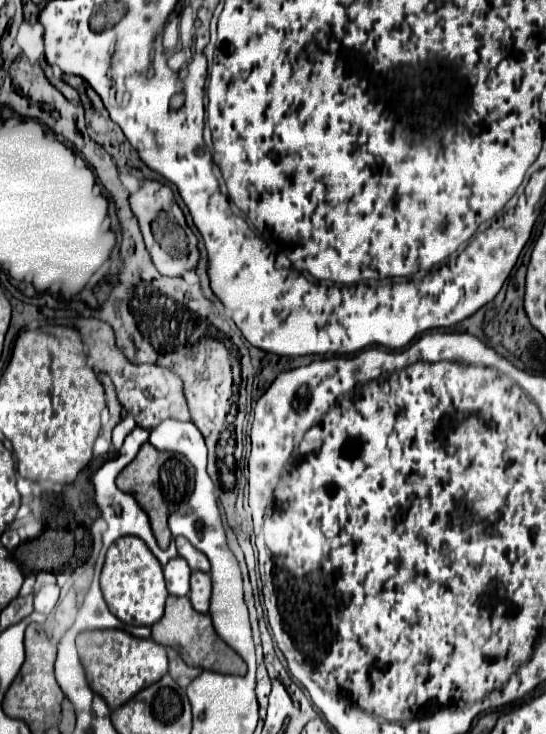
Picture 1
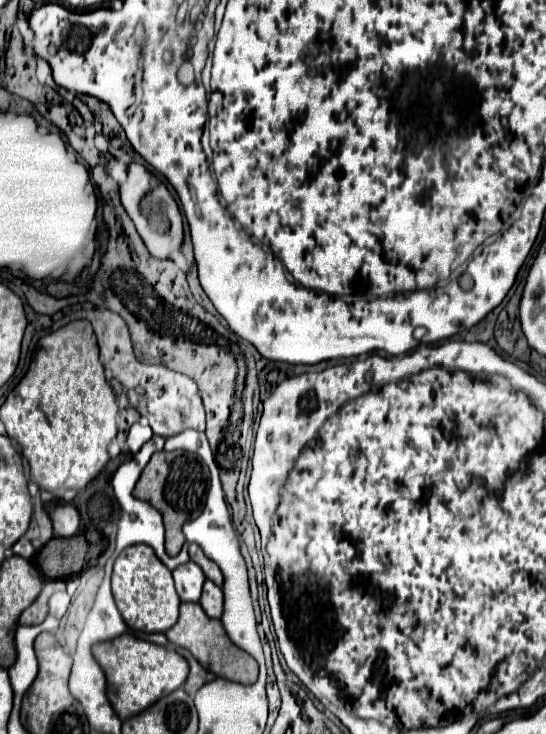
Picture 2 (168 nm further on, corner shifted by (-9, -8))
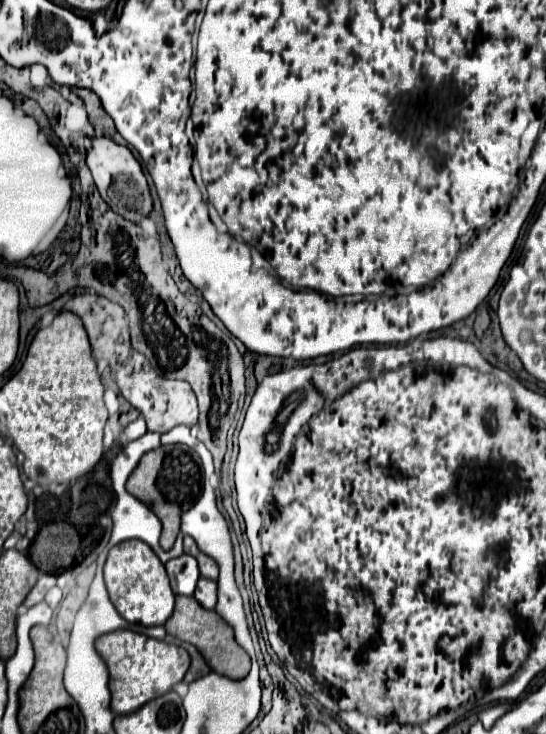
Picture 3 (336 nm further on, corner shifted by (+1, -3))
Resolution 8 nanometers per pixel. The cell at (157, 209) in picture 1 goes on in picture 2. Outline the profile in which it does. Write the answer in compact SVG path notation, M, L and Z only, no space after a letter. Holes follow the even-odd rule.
M130 162L126 172L128 172L128 178L126 178L126 182L120 184L122 206L126 208L128 216L132 218L146 248L158 258L170 258L170 252L178 250L182 244L182 216L180 216L180 210L178 210L174 198L170 196L166 184L162 184L142 164Z

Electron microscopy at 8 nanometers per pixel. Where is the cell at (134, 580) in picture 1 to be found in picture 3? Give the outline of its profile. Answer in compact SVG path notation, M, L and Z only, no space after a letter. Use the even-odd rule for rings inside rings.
M122 541L114 545L104 565L104 581L110 601L128 623L164 625L174 611L174 593L166 569L144 541Z

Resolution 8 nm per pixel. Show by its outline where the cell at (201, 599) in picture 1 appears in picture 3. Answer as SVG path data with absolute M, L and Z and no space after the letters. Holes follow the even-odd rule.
M200 577L196 591L194 591L194 597L204 609L214 609L214 605L216 605L216 583Z

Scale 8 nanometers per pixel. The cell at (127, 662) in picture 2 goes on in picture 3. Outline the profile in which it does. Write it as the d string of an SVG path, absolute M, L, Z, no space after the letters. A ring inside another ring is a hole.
M120 629L106 633L96 639L96 651L104 659L110 673L110 693L112 693L112 711L114 713L132 713L140 709L150 699L164 695L176 683L182 681L186 669L190 667L190 657L182 647L168 645L164 641Z

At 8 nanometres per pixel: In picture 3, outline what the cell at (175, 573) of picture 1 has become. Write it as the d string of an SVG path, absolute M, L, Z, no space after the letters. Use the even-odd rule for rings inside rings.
M184 553L176 559L170 559L166 563L166 571L170 577L172 591L176 595L192 595L194 593L200 573L198 573L198 563L192 555Z

